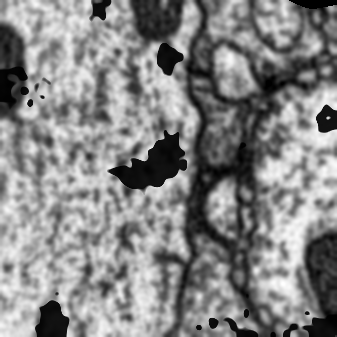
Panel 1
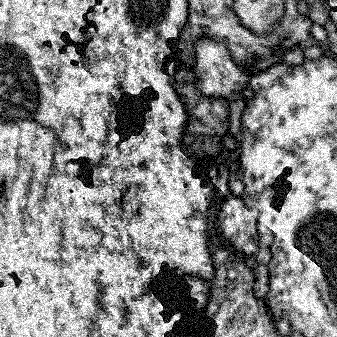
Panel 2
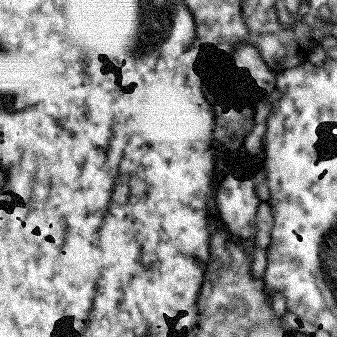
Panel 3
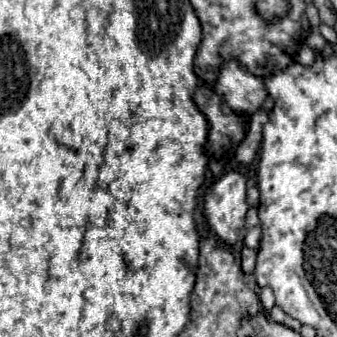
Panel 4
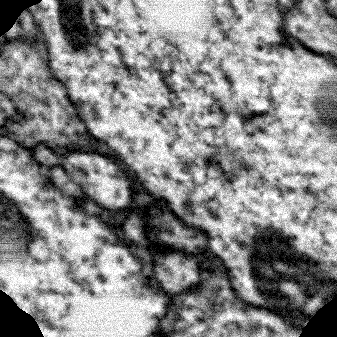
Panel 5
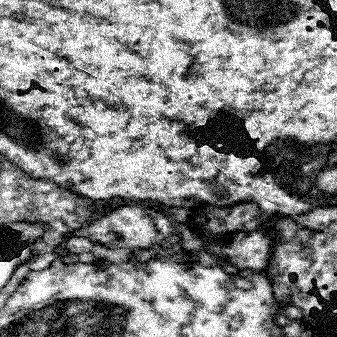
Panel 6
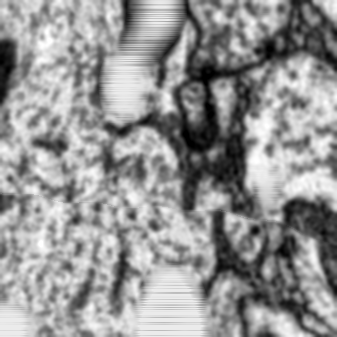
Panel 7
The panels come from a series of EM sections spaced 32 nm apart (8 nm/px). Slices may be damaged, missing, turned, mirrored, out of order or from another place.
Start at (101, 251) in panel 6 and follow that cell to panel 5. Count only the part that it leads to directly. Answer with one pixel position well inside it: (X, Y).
(67, 188)

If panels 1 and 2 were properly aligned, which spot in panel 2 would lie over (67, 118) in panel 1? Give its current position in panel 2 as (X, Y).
(82, 124)

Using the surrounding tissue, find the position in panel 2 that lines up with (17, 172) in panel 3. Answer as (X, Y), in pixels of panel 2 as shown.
(13, 184)

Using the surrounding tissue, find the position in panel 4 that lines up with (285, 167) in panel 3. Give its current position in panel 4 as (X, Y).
(276, 175)

